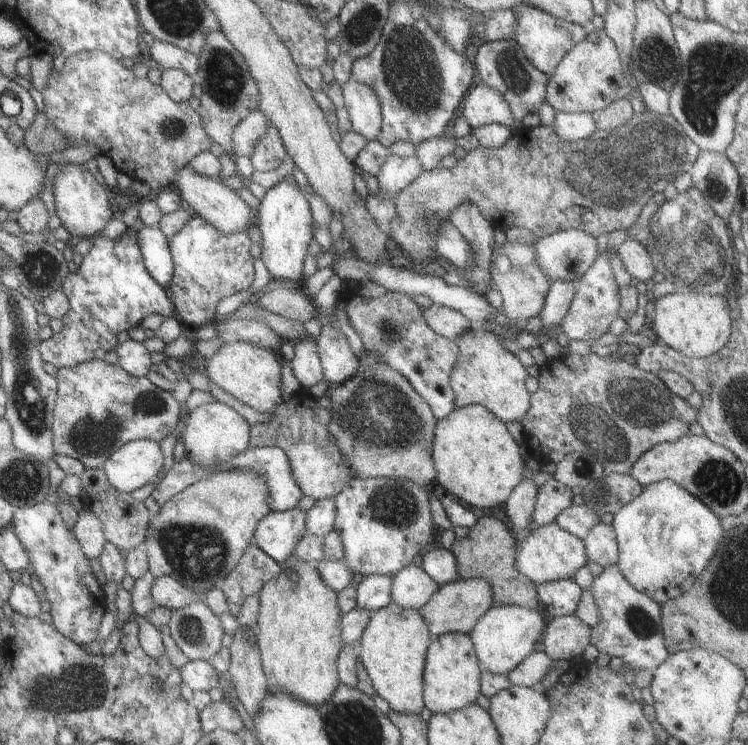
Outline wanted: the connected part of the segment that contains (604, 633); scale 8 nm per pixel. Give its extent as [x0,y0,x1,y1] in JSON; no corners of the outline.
[587,563,669,672]

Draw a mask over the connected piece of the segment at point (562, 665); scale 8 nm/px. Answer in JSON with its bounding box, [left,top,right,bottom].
[506,652,568,687]

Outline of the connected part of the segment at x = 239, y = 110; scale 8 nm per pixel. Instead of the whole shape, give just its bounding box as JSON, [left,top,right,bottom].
[194,30,259,161]

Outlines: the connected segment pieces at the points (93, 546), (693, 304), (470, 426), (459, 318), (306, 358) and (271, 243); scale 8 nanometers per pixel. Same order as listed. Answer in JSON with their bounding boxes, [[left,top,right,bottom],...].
[[73,509,106,559],[645,291,731,357],[430,405,525,509],[421,304,471,341],[288,336,323,390],[256,176,312,287]]

